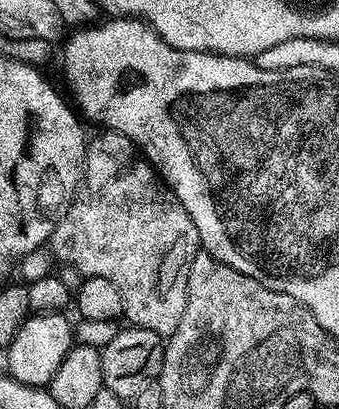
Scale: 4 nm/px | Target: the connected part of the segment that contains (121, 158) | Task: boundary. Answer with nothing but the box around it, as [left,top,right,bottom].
[48,130,201,338]

